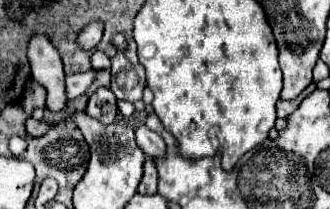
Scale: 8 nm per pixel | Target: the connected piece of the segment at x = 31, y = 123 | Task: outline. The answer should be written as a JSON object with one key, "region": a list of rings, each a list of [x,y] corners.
{"region":[[[27,118],[27,122],[25,122],[25,128],[27,128],[27,134],[29,136],[43,136],[47,130],[49,130],[49,126],[45,124],[45,122],[39,122],[39,120],[35,120],[35,118]]]}

